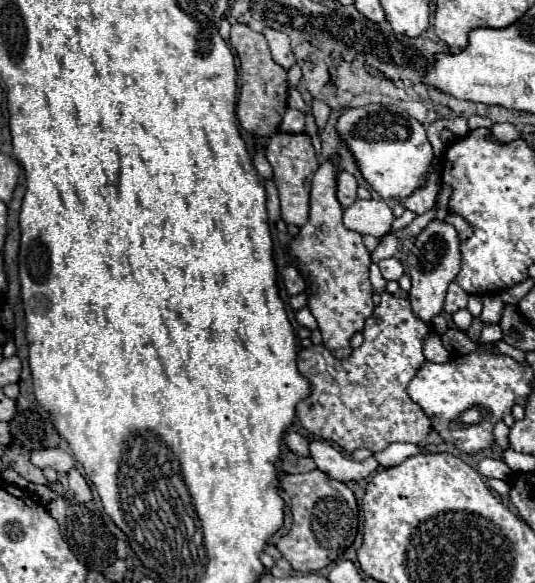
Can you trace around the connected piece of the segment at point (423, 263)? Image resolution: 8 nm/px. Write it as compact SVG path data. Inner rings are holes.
M430 221L428 227L416 237L414 249L410 251L412 259L408 259L408 275L412 279L412 289L408 293L408 301L418 319L430 325L432 317L442 311L446 289L454 281L460 271L460 239L452 225L442 221Z

